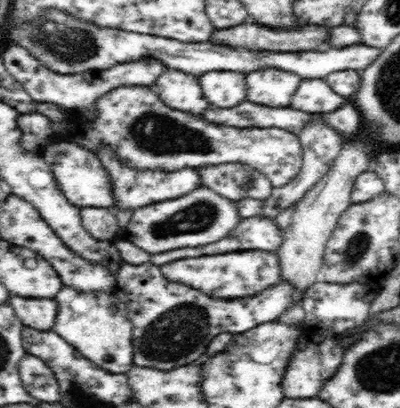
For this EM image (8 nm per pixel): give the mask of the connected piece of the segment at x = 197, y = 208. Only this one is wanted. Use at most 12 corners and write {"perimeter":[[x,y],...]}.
{"perimeter":[[211,189],[137,208],[115,239],[150,255],[227,237],[237,204]]}

